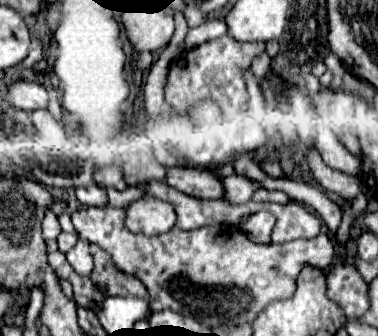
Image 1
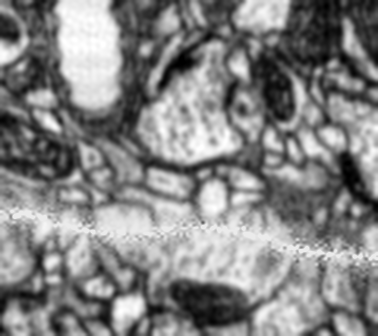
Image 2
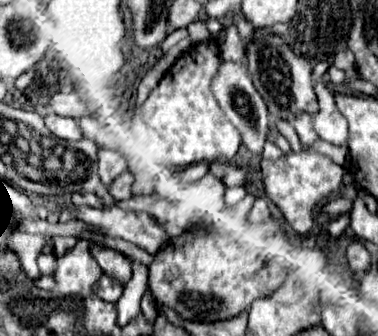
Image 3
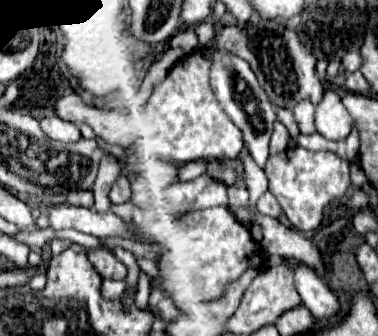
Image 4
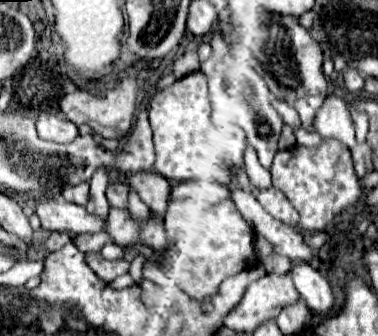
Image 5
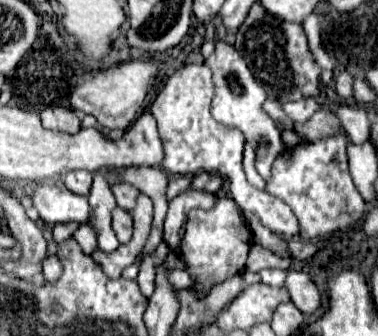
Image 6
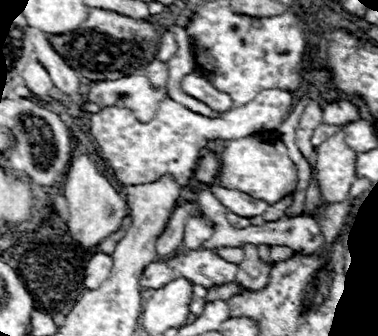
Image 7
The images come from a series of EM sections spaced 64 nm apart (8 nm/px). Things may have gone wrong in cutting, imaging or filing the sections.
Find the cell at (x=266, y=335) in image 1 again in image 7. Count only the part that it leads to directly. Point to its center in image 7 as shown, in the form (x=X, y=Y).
(x=334, y=170)

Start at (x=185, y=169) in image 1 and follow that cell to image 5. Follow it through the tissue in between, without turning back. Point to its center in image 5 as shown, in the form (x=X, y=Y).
(x=153, y=189)

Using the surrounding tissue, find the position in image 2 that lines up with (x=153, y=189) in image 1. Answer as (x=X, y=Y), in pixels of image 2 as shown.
(x=137, y=189)

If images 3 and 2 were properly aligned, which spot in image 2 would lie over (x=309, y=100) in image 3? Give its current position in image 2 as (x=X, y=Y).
(x=307, y=105)

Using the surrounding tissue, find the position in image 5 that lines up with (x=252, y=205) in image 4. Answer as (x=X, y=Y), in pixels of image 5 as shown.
(x=257, y=205)

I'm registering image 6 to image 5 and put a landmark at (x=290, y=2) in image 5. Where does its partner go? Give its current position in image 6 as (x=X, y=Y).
(x=287, y=10)

